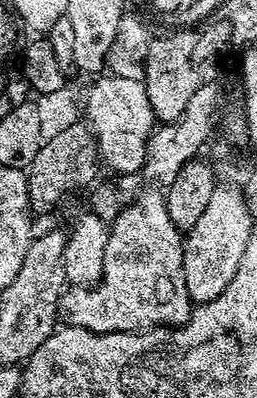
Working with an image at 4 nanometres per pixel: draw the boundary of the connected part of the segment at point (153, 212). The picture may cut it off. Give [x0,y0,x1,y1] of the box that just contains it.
[59,189,194,334]

